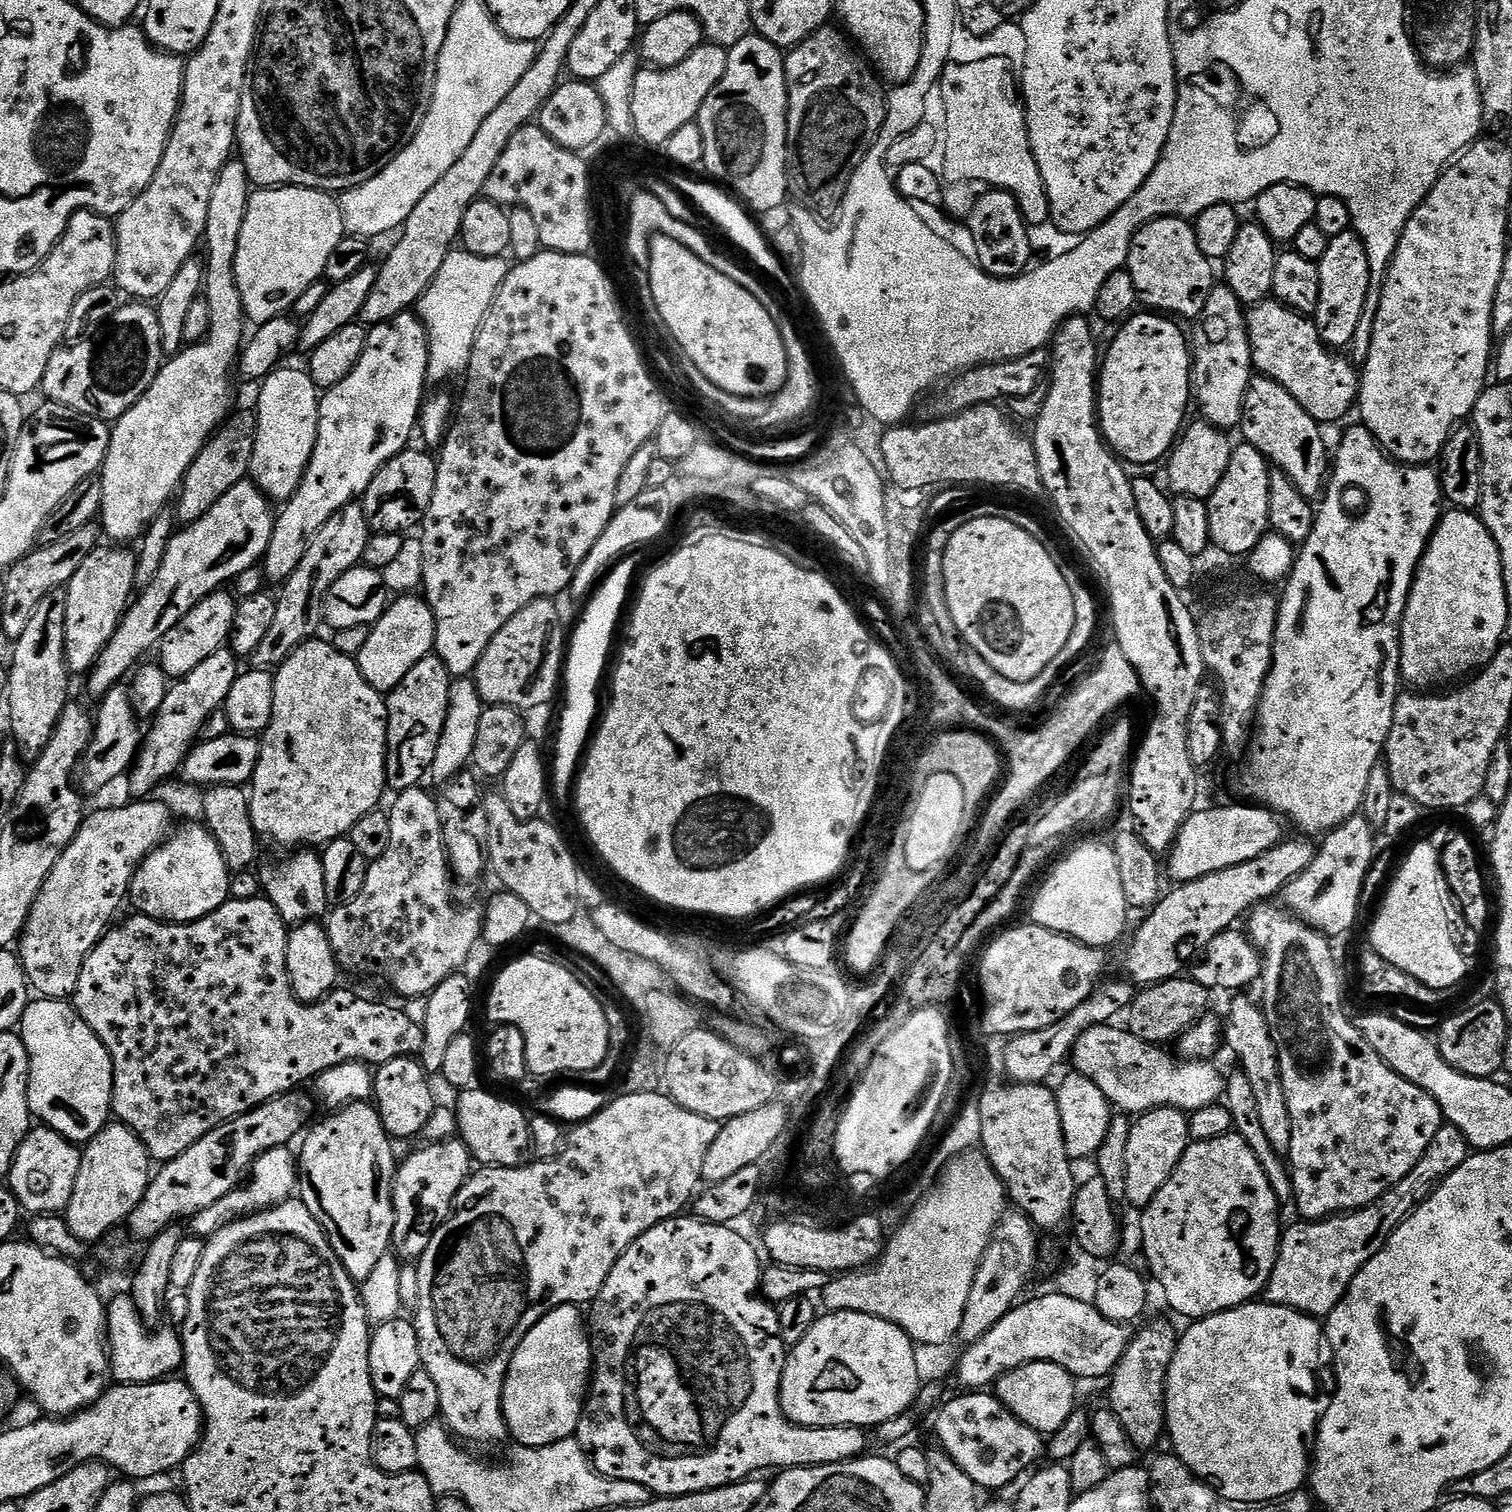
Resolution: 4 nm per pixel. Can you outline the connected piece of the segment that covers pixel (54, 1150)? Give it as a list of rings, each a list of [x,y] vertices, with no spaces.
[[[36,1126],[29,1131],[16,1151],[16,1158],[6,1181],[7,1187],[16,1196],[21,1209],[31,1214],[60,1214],[67,1209],[74,1194],[74,1182],[80,1169],[81,1149],[70,1143],[52,1128]]]

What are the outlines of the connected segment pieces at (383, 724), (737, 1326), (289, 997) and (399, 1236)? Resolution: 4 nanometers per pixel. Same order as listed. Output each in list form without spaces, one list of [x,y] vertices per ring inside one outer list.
[[[313,638],[298,646],[298,650],[294,650],[294,654],[290,654],[290,658],[286,658],[286,662],[275,669],[274,714],[270,726],[262,734],[258,766],[250,781],[250,814],[257,837],[269,836],[274,843],[281,844],[284,848],[292,848],[288,850],[300,850],[305,846],[327,846],[333,840],[347,837],[358,821],[381,807],[380,799],[388,788],[388,705],[385,697],[376,692],[370,682],[366,682],[353,657],[339,652],[327,639],[320,639]]]
[[[681,1214],[673,1219],[655,1224],[642,1238],[638,1238],[614,1262],[614,1270],[610,1270],[610,1278],[602,1286],[600,1293],[590,1305],[590,1315],[586,1323],[590,1329],[592,1341],[592,1362],[594,1371],[590,1377],[590,1387],[586,1393],[584,1409],[576,1427],[575,1439],[582,1450],[592,1461],[596,1471],[610,1480],[622,1482],[638,1482],[638,1486],[646,1486],[653,1497],[681,1496],[682,1494],[698,1494],[702,1490],[714,1490],[718,1486],[733,1484],[739,1480],[755,1477],[763,1468],[787,1470],[790,1468],[817,1468],[827,1464],[841,1464],[847,1460],[855,1460],[867,1453],[869,1433],[863,1428],[803,1428],[785,1417],[780,1405],[780,1383],[784,1367],[788,1361],[789,1349],[780,1337],[779,1311],[777,1305],[764,1299],[760,1290],[762,1275],[761,1253],[735,1227],[727,1224],[708,1224],[688,1214]]]
[[[229,898],[218,910],[214,910],[210,914],[206,914],[206,918],[195,920],[189,924],[165,924],[163,920],[155,920],[149,916],[141,916],[139,914],[132,914],[129,920],[121,919],[115,926],[109,927],[108,931],[104,933],[94,946],[94,950],[90,950],[90,954],[86,958],[86,962],[82,966],[82,974],[78,974],[78,986],[76,987],[76,994],[74,997],[74,1007],[78,1015],[86,1022],[86,1026],[90,1026],[90,1030],[94,1030],[94,1034],[106,1046],[106,1050],[112,1059],[112,1112],[115,1119],[119,1123],[127,1126],[134,1135],[146,1146],[149,1157],[156,1162],[167,1162],[178,1158],[178,1154],[182,1154],[186,1150],[190,1150],[190,1146],[194,1146],[194,1142],[198,1142],[206,1134],[210,1134],[210,1130],[214,1130],[218,1125],[224,1124],[228,1120],[233,1120],[235,1116],[246,1114],[250,1110],[254,1110],[258,1105],[265,1104],[267,1100],[273,1100],[275,1096],[286,1096],[289,1092],[299,1089],[299,1084],[304,1084],[311,1081],[313,1078],[322,1075],[326,1070],[330,1070],[339,1064],[345,1064],[351,1060],[359,1060],[361,1064],[369,1066],[379,1066],[397,1060],[403,1056],[410,1056],[413,1058],[419,1057],[420,1051],[424,1044],[424,1030],[423,1027],[417,1023],[410,1022],[404,1013],[403,1007],[396,1006],[391,1008],[388,1004],[375,1004],[372,1000],[356,1000],[356,996],[352,992],[340,992],[341,990],[333,990],[319,1000],[316,1004],[304,1004],[293,994],[292,983],[288,977],[288,967],[286,966],[286,946],[288,945],[288,934],[290,931],[289,925],[285,924],[282,914],[278,914],[278,910],[266,898],[260,900],[236,900],[236,898]]]
[[[448,1138],[443,1142],[428,1142],[425,1148],[417,1147],[409,1160],[403,1161],[396,1169],[396,1183],[392,1186],[392,1201],[396,1217],[392,1231],[392,1243],[401,1248],[406,1255],[420,1257],[428,1249],[432,1233],[444,1223],[446,1214],[453,1211],[456,1197],[460,1194],[460,1185],[468,1181],[473,1171],[474,1161],[463,1140]]]

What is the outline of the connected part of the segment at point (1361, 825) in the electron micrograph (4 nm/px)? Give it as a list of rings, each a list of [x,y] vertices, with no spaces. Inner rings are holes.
[[[1362,814],[1352,816],[1327,833],[1314,862],[1284,888],[1282,900],[1285,907],[1329,938],[1344,935],[1358,916],[1364,882],[1376,854],[1374,835],[1375,829]]]

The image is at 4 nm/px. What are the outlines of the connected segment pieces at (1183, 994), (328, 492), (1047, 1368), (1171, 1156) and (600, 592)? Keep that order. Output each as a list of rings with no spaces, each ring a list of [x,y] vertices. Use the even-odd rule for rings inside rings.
[[[1195,978],[1184,979],[1163,980],[1161,984],[1149,984],[1137,991],[1126,1013],[1126,1028],[1134,1034],[1134,1038],[1147,1044],[1164,1046],[1167,1040],[1175,1041],[1183,1036],[1206,1015],[1210,989],[1199,984]]]
[[[409,310],[398,314],[398,318],[390,318],[390,322],[371,325],[366,342],[366,351],[358,360],[358,366],[346,374],[338,386],[327,389],[320,397],[320,422],[316,449],[308,469],[304,472],[298,490],[279,509],[276,516],[276,525],[270,538],[270,546],[266,550],[262,561],[264,572],[269,581],[276,586],[283,585],[285,580],[298,570],[298,562],[302,562],[302,554],[306,554],[308,544],[322,530],[322,526],[342,506],[359,501],[365,490],[370,486],[374,474],[382,470],[390,458],[409,447],[408,440],[418,428],[420,410],[426,399],[424,384],[429,383],[428,378],[428,331],[424,328],[424,322],[415,311]]]
[[[1039,1360],[1018,1366],[1001,1376],[994,1385],[994,1395],[1004,1403],[1006,1410],[1014,1414],[1014,1418],[1026,1422],[1030,1430],[1039,1432],[1041,1436],[1051,1438],[1058,1430],[1062,1430],[1062,1426],[1066,1426],[1070,1414],[1077,1411],[1076,1384],[1077,1377],[1062,1366]]]
[[[1155,1108],[1139,1113],[1131,1121],[1132,1129],[1126,1149],[1125,1201],[1132,1203],[1137,1210],[1147,1208],[1158,1190],[1166,1186],[1178,1162],[1184,1157],[1190,1143],[1188,1117],[1189,1113],[1180,1112],[1176,1108]]]
[[[630,554],[623,557],[605,577],[605,580],[597,587],[597,590],[589,599],[590,603],[575,632],[570,638],[568,655],[565,659],[564,672],[569,676],[599,676],[607,669],[608,656],[612,646],[612,640],[628,598],[628,592],[636,570],[640,566],[639,555]]]

